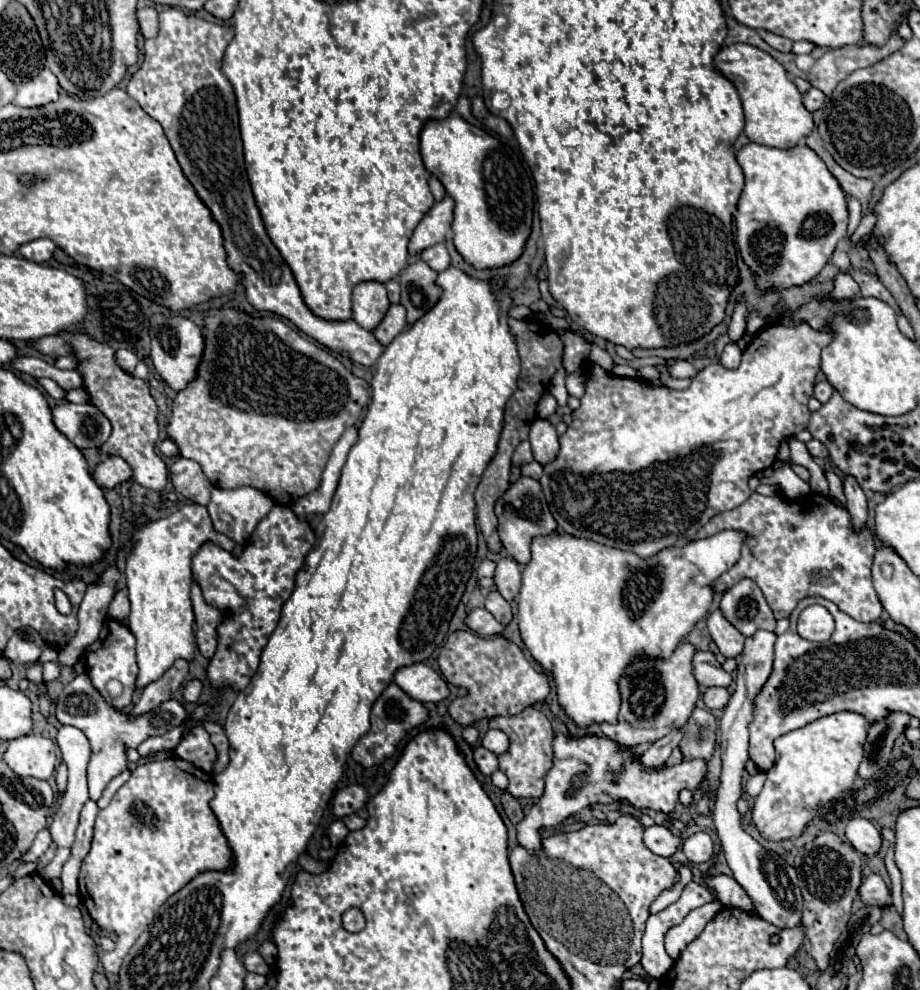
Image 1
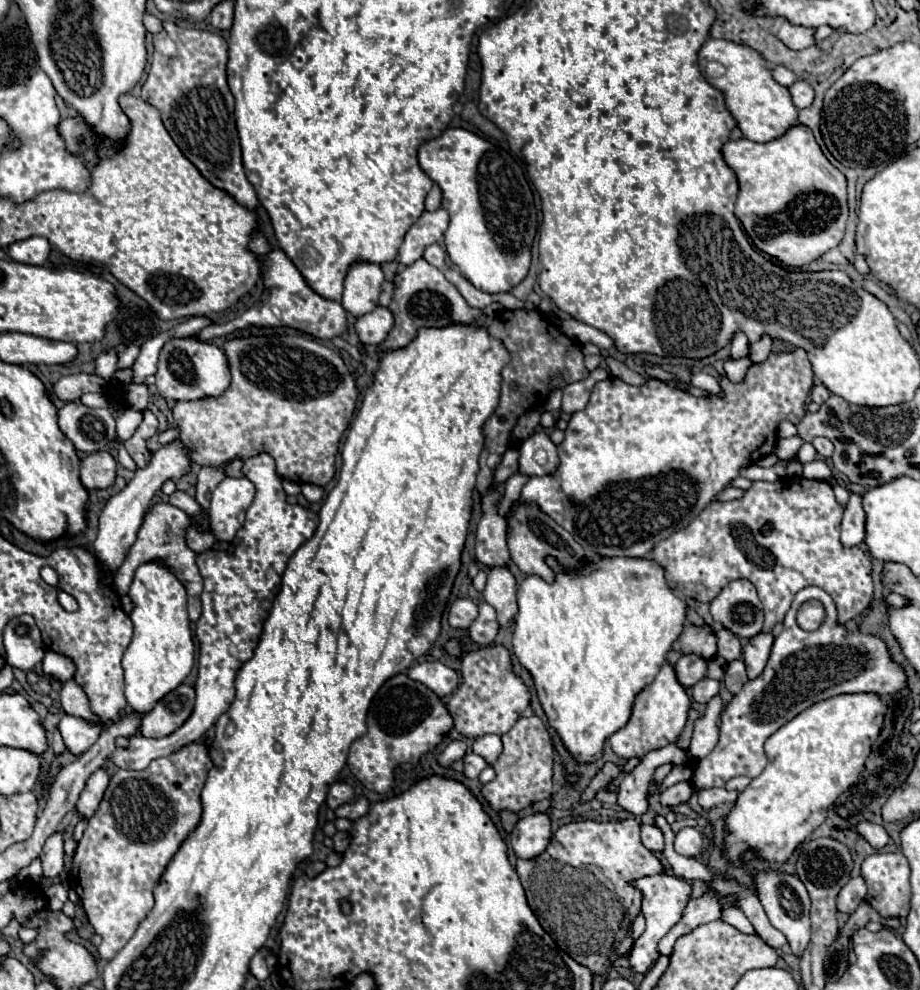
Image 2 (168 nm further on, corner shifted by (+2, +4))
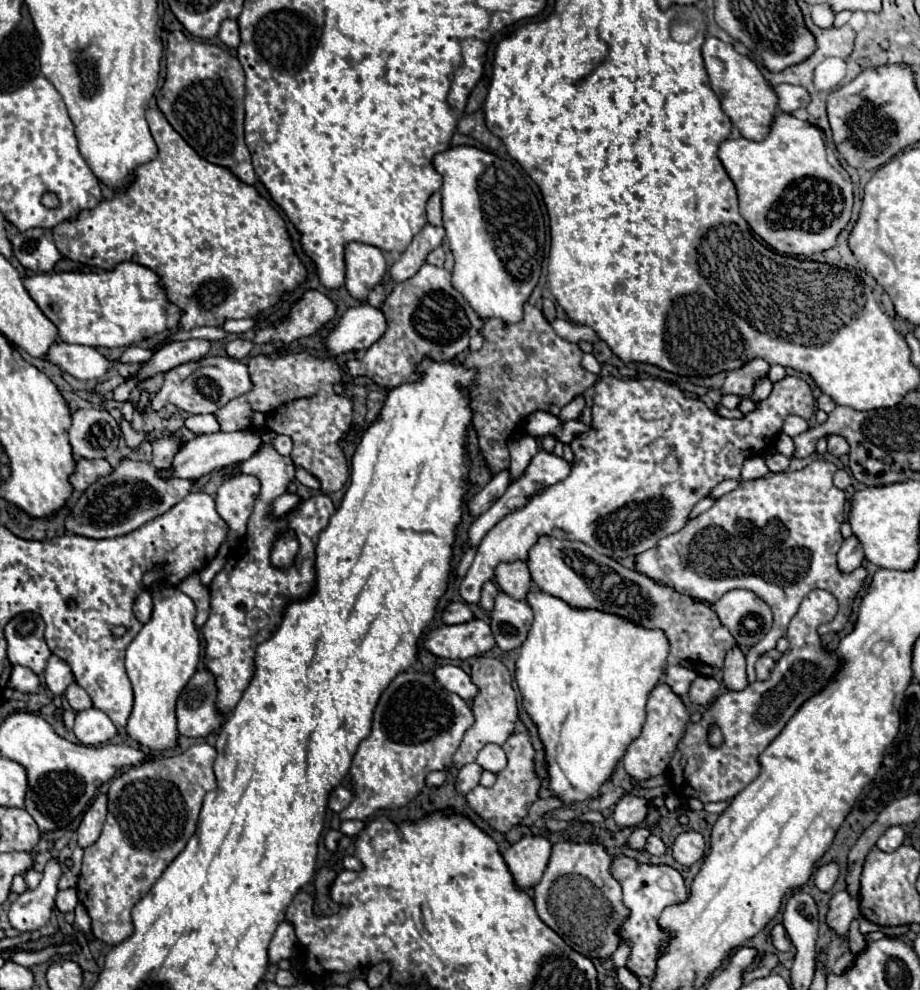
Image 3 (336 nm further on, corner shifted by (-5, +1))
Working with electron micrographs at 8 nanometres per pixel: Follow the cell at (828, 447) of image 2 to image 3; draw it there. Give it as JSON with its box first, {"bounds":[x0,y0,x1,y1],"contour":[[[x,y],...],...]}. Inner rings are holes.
{"bounds":[828,436,850,456],"contour":[[[830,436],[828,438],[828,452],[832,456],[844,456],[844,454],[848,454],[848,448],[850,446],[848,446],[844,436]]]}

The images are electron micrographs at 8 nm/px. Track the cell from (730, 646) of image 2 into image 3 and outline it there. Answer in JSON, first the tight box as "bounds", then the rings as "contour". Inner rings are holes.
{"bounds":[722,646,748,690],"contour":[[[736,646],[726,654],[726,662],[722,668],[722,682],[728,690],[744,690],[748,686],[748,676],[746,676],[746,660],[742,650]]]}

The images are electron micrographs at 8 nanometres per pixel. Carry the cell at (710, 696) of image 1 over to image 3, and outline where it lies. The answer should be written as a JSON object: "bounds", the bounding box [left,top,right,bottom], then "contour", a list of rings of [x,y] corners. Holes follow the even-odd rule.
{"bounds":[690,676,720,706],"contour":[[[698,676],[692,686],[690,686],[690,702],[694,704],[700,704],[700,706],[708,706],[712,702],[712,698],[716,696],[720,684],[714,680],[714,678],[704,678],[704,676]]]}

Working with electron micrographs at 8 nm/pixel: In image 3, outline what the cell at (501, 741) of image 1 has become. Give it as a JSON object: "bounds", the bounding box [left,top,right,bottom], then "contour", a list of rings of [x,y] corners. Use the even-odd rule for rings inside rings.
{"bounds":[476,744,506,774],"contour":[[[488,744],[488,746],[484,746],[484,748],[480,750],[476,762],[478,762],[484,770],[498,774],[498,772],[506,766],[506,754],[504,754],[502,746],[498,746],[498,744]]]}

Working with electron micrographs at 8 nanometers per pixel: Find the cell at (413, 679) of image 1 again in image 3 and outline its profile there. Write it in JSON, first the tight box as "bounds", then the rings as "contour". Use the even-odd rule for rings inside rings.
{"bounds":[434,666,478,700],"contour":[[[440,666],[434,676],[440,680],[440,684],[448,690],[458,694],[464,700],[474,700],[474,696],[478,694],[478,686],[470,680],[470,676],[460,668],[460,666]]]}

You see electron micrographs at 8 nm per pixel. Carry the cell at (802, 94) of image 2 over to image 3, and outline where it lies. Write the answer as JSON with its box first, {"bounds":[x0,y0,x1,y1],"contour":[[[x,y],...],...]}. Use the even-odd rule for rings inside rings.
{"bounds":[774,84,810,114],"contour":[[[778,84],[774,88],[776,96],[778,96],[778,108],[782,112],[792,114],[798,108],[806,108],[810,102],[810,94],[808,90],[804,90],[802,86],[792,86],[792,84]]]}

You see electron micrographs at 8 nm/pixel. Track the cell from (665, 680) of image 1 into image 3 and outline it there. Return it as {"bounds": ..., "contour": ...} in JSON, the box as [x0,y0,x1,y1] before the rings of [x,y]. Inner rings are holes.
{"bounds":[622,682,688,782],"contour":[[[660,682],[648,696],[646,724],[642,728],[642,734],[628,746],[628,752],[622,758],[622,766],[630,774],[630,778],[640,782],[666,772],[668,762],[672,758],[672,750],[676,750],[676,742],[680,742],[680,734],[684,734],[684,726],[688,726],[688,722],[688,708],[676,694],[672,694],[672,690],[668,690],[664,682]]]}

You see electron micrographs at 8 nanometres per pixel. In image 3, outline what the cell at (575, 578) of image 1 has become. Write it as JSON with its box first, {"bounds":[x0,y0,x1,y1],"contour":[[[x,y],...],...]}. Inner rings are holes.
{"bounds":[516,592,668,806],"contour":[[[530,592],[526,600],[534,612],[534,622],[530,626],[528,638],[524,640],[524,644],[520,648],[520,658],[516,660],[516,684],[522,694],[522,706],[524,706],[526,714],[530,716],[530,720],[536,724],[538,736],[540,736],[544,752],[546,752],[544,760],[546,760],[546,768],[548,768],[548,790],[556,798],[560,798],[566,806],[572,806],[572,804],[600,796],[602,784],[610,780],[616,764],[626,754],[628,744],[640,736],[640,730],[642,730],[644,718],[646,718],[644,706],[646,706],[648,694],[658,684],[658,680],[664,676],[664,666],[666,666],[666,656],[668,656],[668,638],[664,638],[662,630],[644,630],[642,626],[636,626],[634,622],[624,622],[624,618],[620,618],[616,614],[606,614],[600,610],[576,610],[576,608],[568,606],[564,600],[554,598],[546,592]]]}

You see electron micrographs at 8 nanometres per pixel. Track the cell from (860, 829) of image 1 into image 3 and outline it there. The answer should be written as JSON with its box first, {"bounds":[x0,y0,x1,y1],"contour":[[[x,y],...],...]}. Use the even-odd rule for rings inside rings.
{"bounds":[876,826,904,852],"contour":[[[892,826],[892,828],[888,828],[880,838],[878,838],[878,842],[876,842],[876,846],[880,848],[880,850],[884,850],[884,852],[894,852],[898,846],[902,846],[902,842],[904,842],[904,828],[902,826]]]}

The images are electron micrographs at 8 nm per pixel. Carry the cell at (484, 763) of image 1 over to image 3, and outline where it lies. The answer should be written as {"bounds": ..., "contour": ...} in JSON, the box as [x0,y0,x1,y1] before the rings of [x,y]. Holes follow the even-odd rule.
{"bounds":[456,762,482,796],"contour":[[[476,762],[460,768],[460,772],[458,772],[458,776],[456,776],[456,792],[462,794],[462,796],[466,796],[472,788],[478,786],[480,774],[482,774],[482,768],[480,768]]]}

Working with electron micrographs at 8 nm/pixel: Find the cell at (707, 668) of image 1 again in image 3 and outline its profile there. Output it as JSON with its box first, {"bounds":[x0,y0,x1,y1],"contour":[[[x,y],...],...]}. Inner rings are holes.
{"bounds":[666,666,696,696],"contour":[[[668,666],[666,668],[666,684],[670,686],[670,690],[678,696],[684,696],[688,694],[688,688],[690,684],[694,682],[696,674],[692,674],[692,670],[688,668],[682,668],[682,666]]]}

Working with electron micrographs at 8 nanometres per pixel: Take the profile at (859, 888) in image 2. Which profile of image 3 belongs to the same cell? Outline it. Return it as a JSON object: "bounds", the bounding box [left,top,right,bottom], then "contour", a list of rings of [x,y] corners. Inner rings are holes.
{"bounds":[826,890,860,936],"contour":[[[846,890],[836,892],[830,902],[828,902],[828,914],[826,914],[826,924],[838,934],[846,936],[850,922],[860,916],[858,914],[858,900],[850,898]]]}

